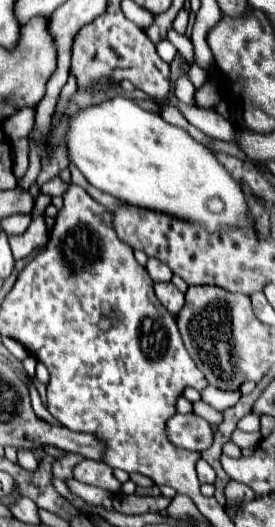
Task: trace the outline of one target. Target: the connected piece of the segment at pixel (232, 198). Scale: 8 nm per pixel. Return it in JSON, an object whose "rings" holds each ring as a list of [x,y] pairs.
{"rings":[[[115,97],[69,115],[67,123],[67,159],[99,191],[105,191],[121,201],[143,209],[157,209],[161,213],[173,213],[175,217],[201,221],[207,225],[209,231],[217,231],[217,227],[221,225],[247,227],[251,223],[251,213],[247,209],[241,185],[233,181],[233,177],[215,159],[215,155],[205,145],[197,143],[189,133],[165,123],[159,115],[141,109],[135,101]]]}

